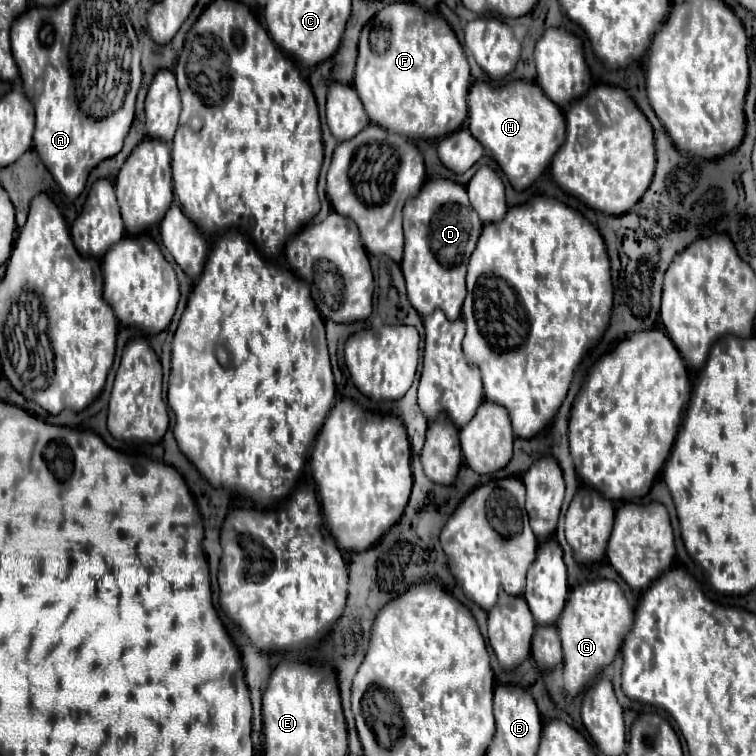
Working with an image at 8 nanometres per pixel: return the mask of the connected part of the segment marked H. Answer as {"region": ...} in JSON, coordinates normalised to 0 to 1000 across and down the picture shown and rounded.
{"region":[[[683,106],[664,116],[630,108],[619,124],[619,172],[656,209],[675,243],[683,251],[693,251],[722,225],[743,193],[749,161],[743,146],[712,119],[709,108]]]}

